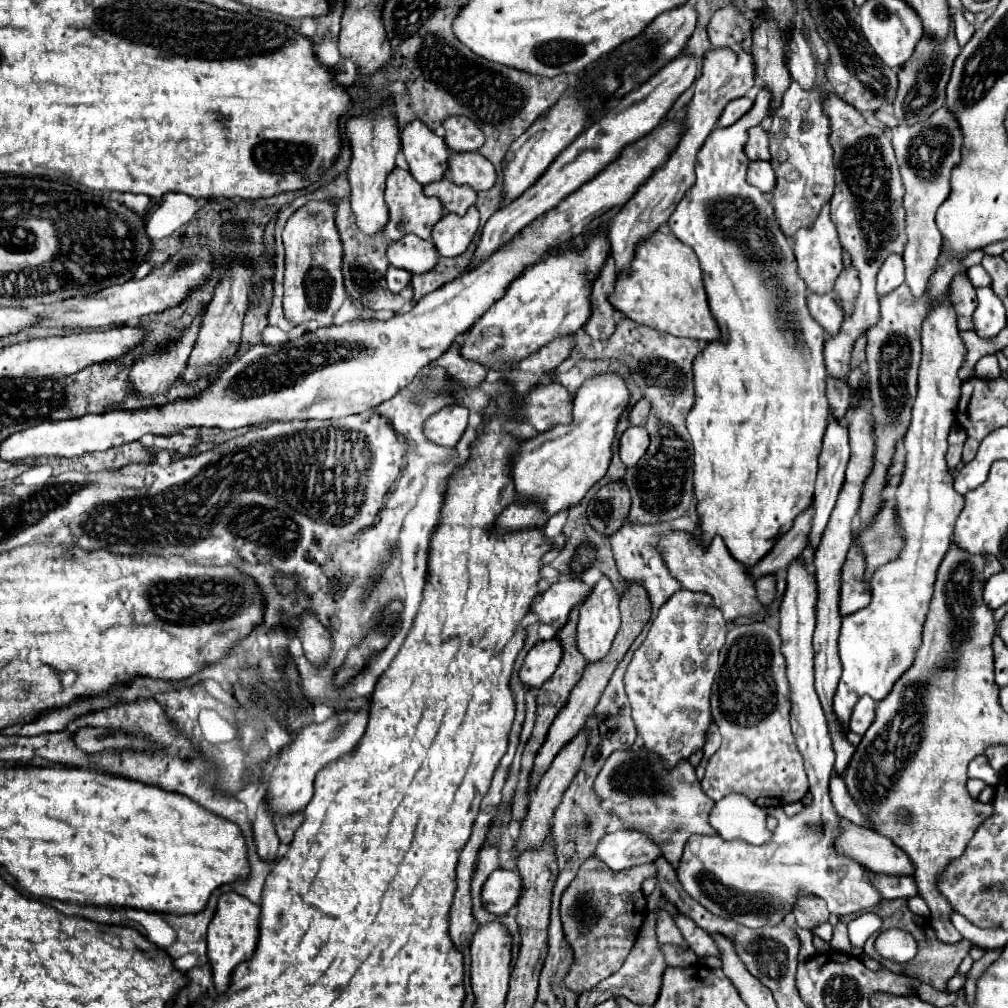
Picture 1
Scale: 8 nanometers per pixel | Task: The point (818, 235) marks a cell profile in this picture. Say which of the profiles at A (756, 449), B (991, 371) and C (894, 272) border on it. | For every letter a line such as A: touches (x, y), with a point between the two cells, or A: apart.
A: touches (796, 267)
B: apart
C: apart

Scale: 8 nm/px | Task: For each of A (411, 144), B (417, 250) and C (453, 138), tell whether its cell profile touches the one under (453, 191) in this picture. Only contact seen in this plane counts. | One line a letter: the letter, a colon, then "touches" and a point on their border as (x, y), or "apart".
A: touches (434, 181)
B: apart
C: apart

